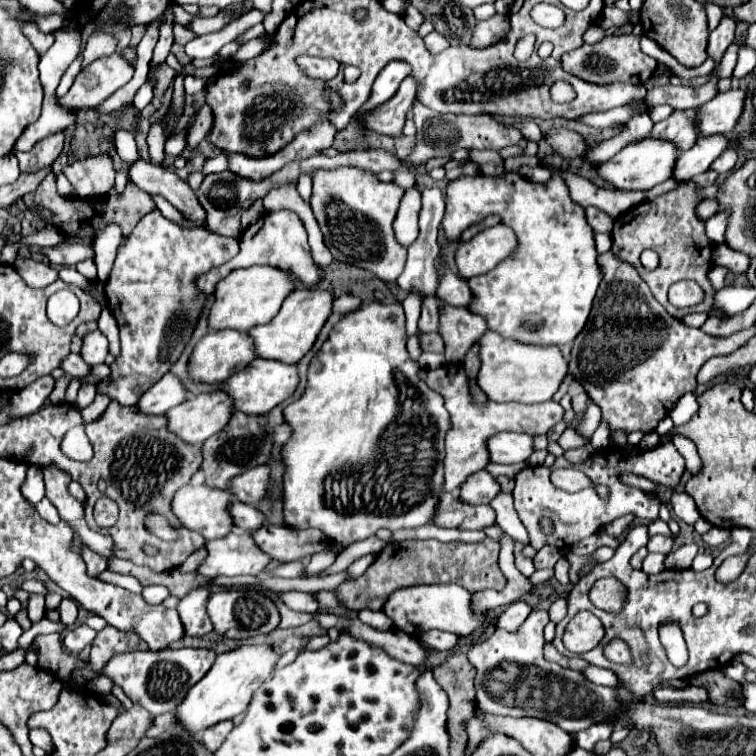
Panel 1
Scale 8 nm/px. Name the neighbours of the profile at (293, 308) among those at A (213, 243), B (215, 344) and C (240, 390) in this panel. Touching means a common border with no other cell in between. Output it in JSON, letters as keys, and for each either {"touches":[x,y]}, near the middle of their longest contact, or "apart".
{"A":"apart","B":{"touches":[253,343]},"C":{"touches":[276,359]}}

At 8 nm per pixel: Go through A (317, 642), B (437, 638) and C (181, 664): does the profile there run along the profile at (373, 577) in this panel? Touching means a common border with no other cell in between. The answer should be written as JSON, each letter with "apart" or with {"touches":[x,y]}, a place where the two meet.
{"A":"apart","B":"apart","C":"apart"}

